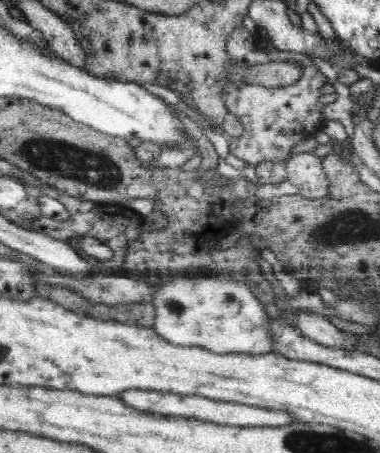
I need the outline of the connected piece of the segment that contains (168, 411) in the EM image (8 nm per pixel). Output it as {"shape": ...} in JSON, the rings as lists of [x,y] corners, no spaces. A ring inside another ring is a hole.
{"shape":[[[133,388],[127,391],[121,391],[121,393],[118,394],[118,397],[119,399],[123,400],[123,403],[134,407],[135,409],[141,410],[142,412],[152,412],[163,416],[195,418],[197,420],[205,420],[221,425],[234,425],[241,427],[279,427],[285,426],[290,417],[294,418],[294,423],[299,422],[296,421],[296,417],[290,415],[288,411],[263,409],[261,407],[245,405],[244,403],[217,401],[207,399],[199,395],[179,395],[177,393],[165,393],[161,391]]]}

